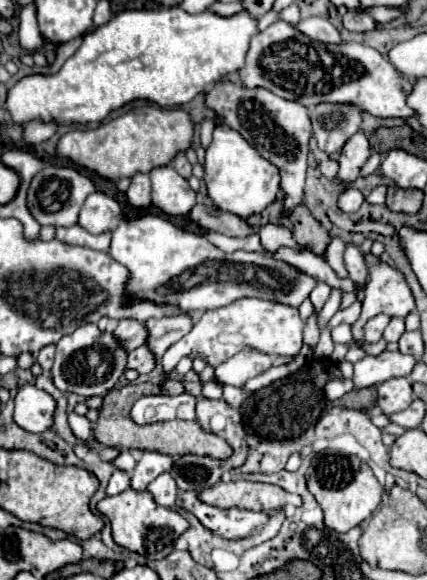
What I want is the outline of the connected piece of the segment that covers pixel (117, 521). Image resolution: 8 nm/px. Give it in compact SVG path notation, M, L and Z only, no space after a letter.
M126 489L120 495L98 501L96 509L110 519L112 537L120 547L146 555L148 559L164 559L174 549L174 541L188 529L188 521L178 511L156 505L148 491Z

